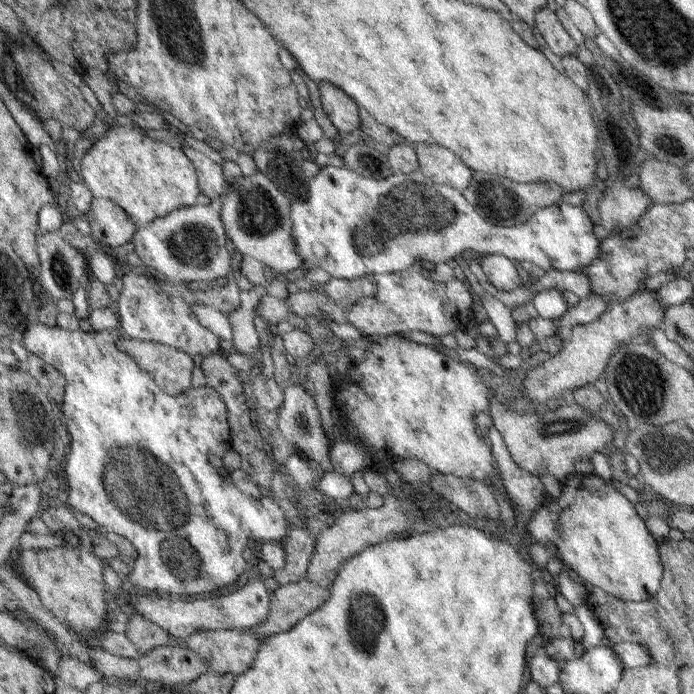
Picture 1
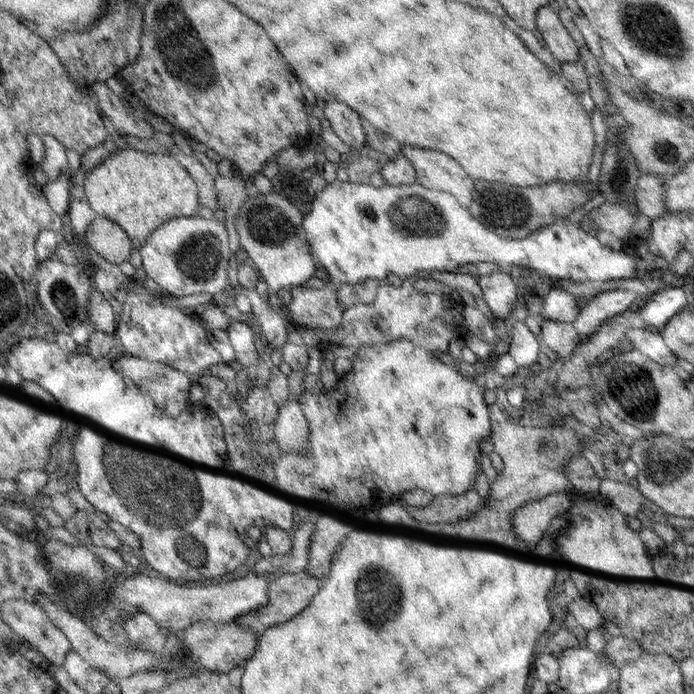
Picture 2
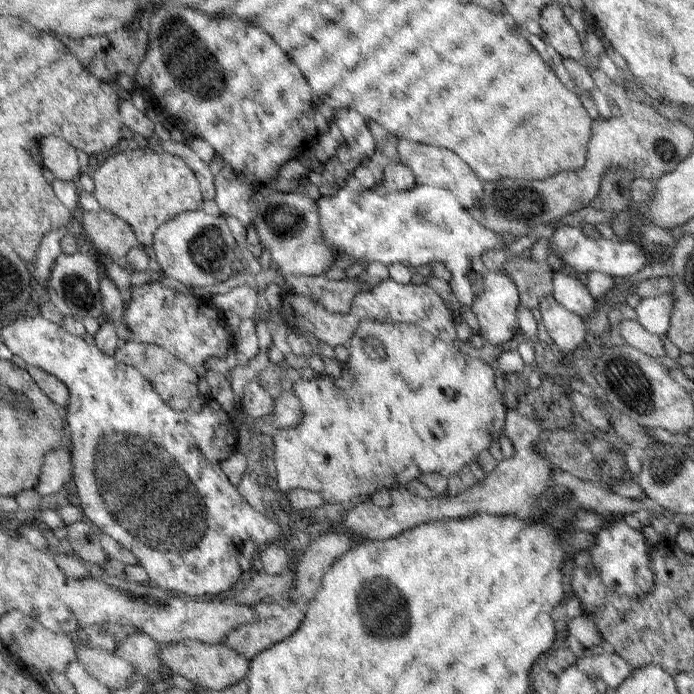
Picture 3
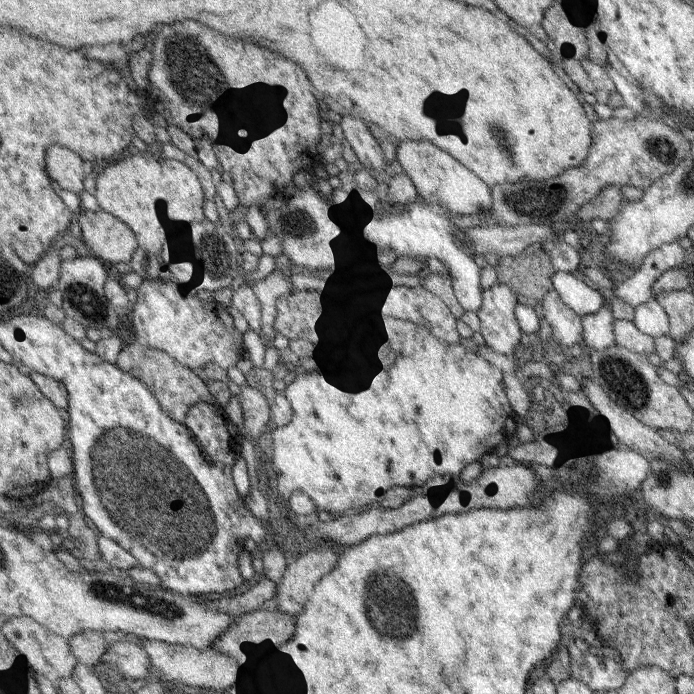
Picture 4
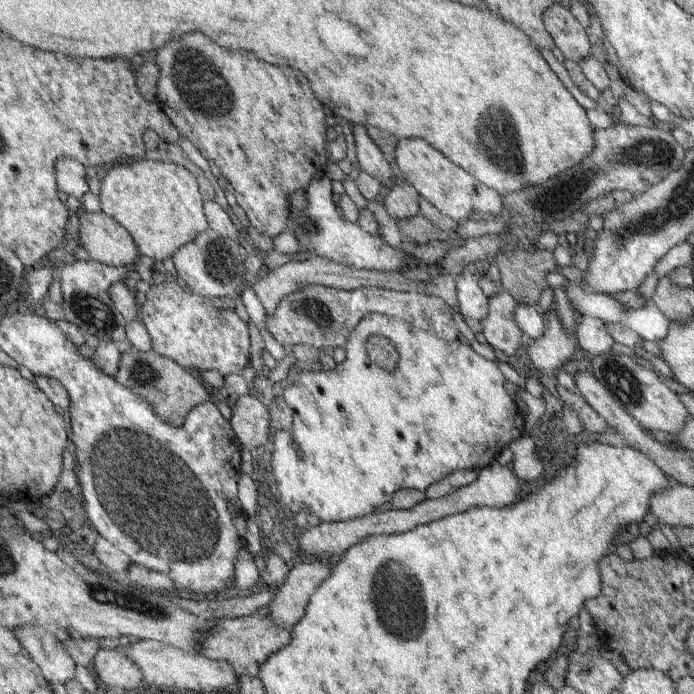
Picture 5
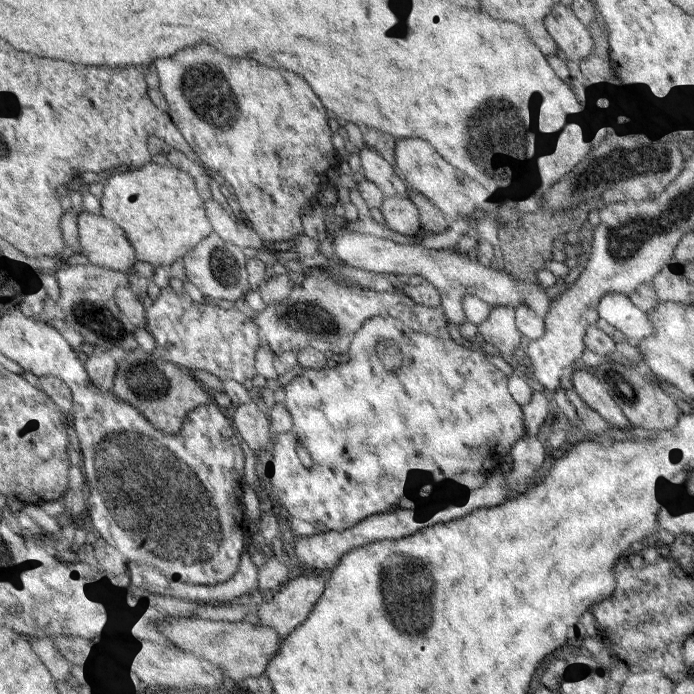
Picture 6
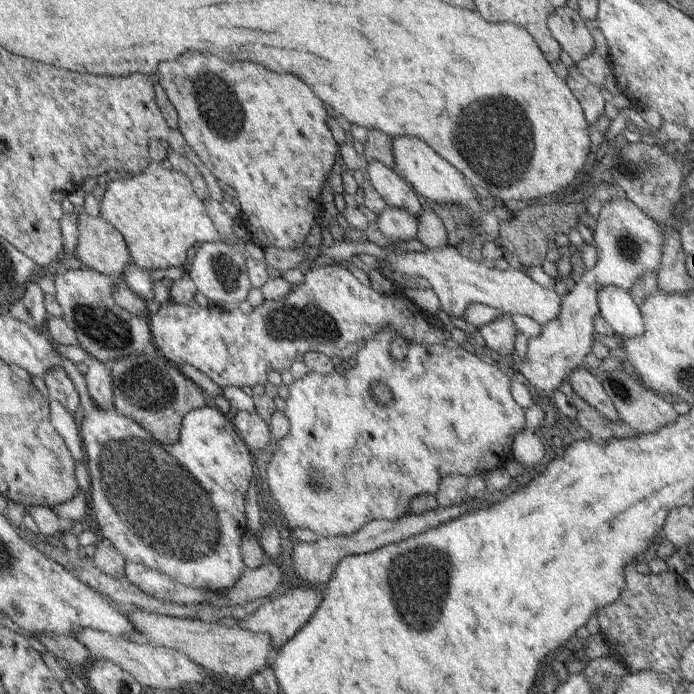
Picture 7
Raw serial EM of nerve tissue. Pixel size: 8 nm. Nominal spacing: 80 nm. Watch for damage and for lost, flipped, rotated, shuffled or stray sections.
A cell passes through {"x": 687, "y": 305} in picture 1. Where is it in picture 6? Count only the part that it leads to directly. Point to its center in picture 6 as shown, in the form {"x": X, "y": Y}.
{"x": 670, "y": 284}

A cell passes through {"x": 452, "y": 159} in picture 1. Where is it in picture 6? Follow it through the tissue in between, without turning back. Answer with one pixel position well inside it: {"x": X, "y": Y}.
{"x": 427, "y": 172}

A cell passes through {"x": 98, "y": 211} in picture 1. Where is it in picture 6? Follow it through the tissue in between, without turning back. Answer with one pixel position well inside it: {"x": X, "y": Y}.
{"x": 104, "y": 244}

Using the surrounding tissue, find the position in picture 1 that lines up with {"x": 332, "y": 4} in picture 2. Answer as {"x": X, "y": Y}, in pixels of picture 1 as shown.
{"x": 333, "y": 1}

